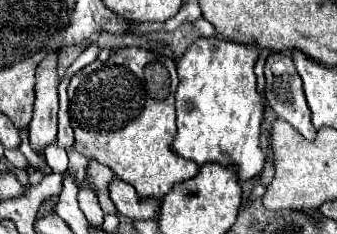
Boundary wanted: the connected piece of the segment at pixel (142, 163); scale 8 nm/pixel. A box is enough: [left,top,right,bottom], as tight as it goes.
[67,47,199,199]

